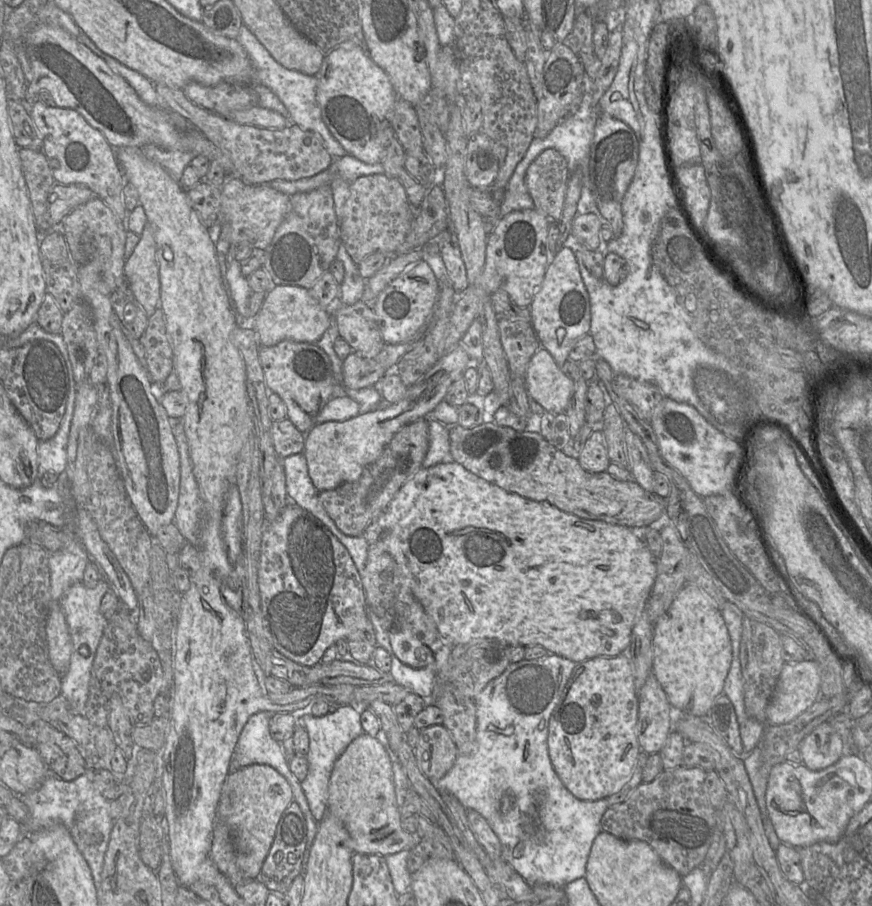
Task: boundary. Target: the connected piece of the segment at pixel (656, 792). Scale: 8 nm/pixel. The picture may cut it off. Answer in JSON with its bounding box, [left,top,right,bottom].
[601,766,719,876]

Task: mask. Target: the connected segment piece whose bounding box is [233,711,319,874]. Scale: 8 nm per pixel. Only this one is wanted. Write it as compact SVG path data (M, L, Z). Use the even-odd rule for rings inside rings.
M262 711L253 714L245 726L243 727L238 742L236 744L234 754L233 754L233 765L235 769L241 769L243 767L252 765L252 764L267 764L273 767L276 771L278 771L281 775L283 775L288 783L291 786L293 792L293 801L295 801L302 811L306 825L307 825L307 843L305 847L305 852L301 865L301 874L304 874L307 869L307 863L310 855L310 850L315 840L315 836L318 830L318 823L309 808L307 799L301 787L301 781L297 779L297 777L292 773L289 768L289 761L285 757L285 754L282 750L282 746L279 742L274 740L269 731L269 721L270 721L271 713Z

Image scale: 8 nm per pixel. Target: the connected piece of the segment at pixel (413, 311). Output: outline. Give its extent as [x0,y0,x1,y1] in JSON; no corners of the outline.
[373,260,438,344]

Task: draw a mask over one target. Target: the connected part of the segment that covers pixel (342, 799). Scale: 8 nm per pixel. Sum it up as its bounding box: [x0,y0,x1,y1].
[327,732,421,856]

